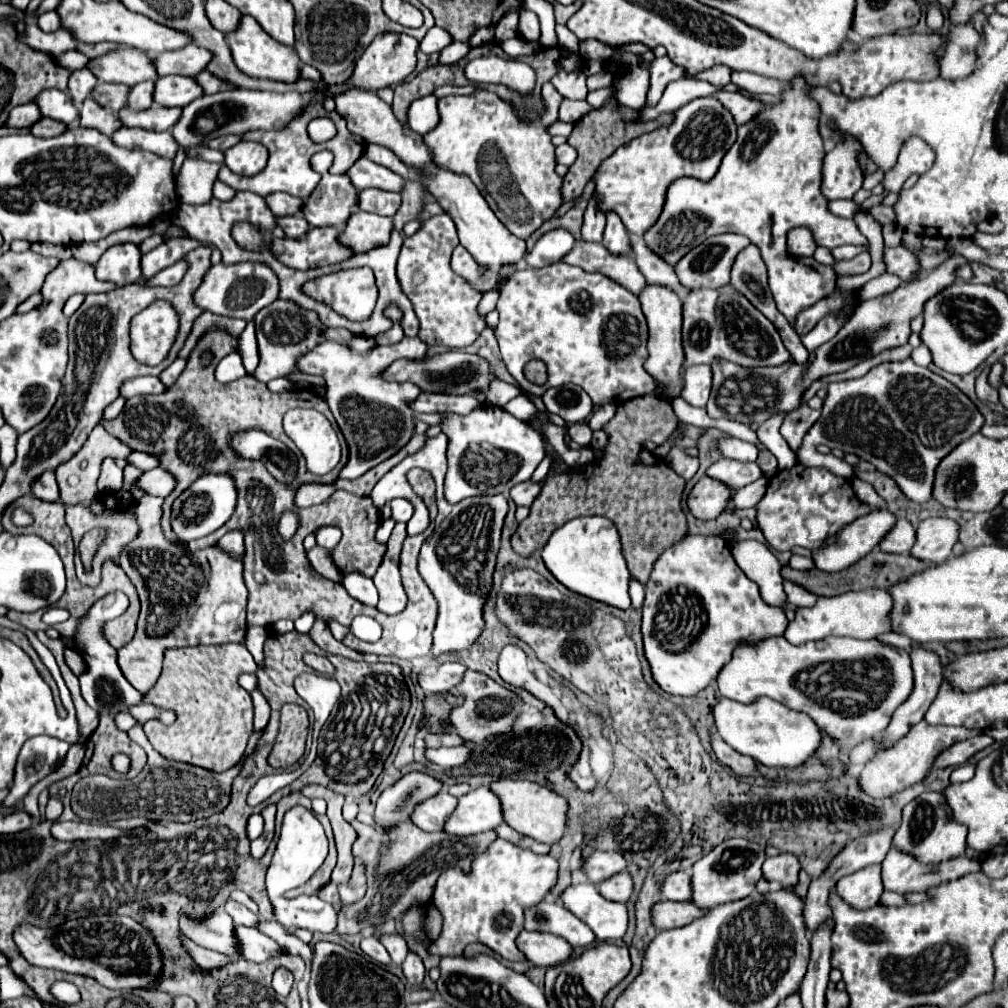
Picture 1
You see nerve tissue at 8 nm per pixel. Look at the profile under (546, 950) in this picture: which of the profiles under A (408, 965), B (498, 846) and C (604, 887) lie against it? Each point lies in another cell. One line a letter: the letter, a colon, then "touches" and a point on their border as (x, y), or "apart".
A: apart
B: touches (518, 947)
C: apart

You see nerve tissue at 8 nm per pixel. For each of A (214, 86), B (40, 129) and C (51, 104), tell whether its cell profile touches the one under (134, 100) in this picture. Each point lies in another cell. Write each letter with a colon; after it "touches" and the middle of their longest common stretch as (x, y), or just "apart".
A: apart
B: apart
C: apart

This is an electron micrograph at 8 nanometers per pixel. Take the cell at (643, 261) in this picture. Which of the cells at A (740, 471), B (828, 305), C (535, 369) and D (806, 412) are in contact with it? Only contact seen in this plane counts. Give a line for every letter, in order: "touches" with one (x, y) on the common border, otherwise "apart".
A: apart
B: touches (654, 252)
C: apart
D: apart

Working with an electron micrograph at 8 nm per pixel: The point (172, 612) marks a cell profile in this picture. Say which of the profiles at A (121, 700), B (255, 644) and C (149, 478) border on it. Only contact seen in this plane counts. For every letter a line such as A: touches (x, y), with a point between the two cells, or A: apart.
A: touches (124, 675)
B: touches (245, 635)
C: touches (154, 495)

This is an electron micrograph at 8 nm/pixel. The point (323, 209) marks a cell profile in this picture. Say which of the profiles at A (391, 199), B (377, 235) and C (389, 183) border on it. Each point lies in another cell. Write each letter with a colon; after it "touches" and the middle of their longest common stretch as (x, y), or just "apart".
A: touches (356, 200)
B: touches (347, 219)
C: touches (351, 182)

